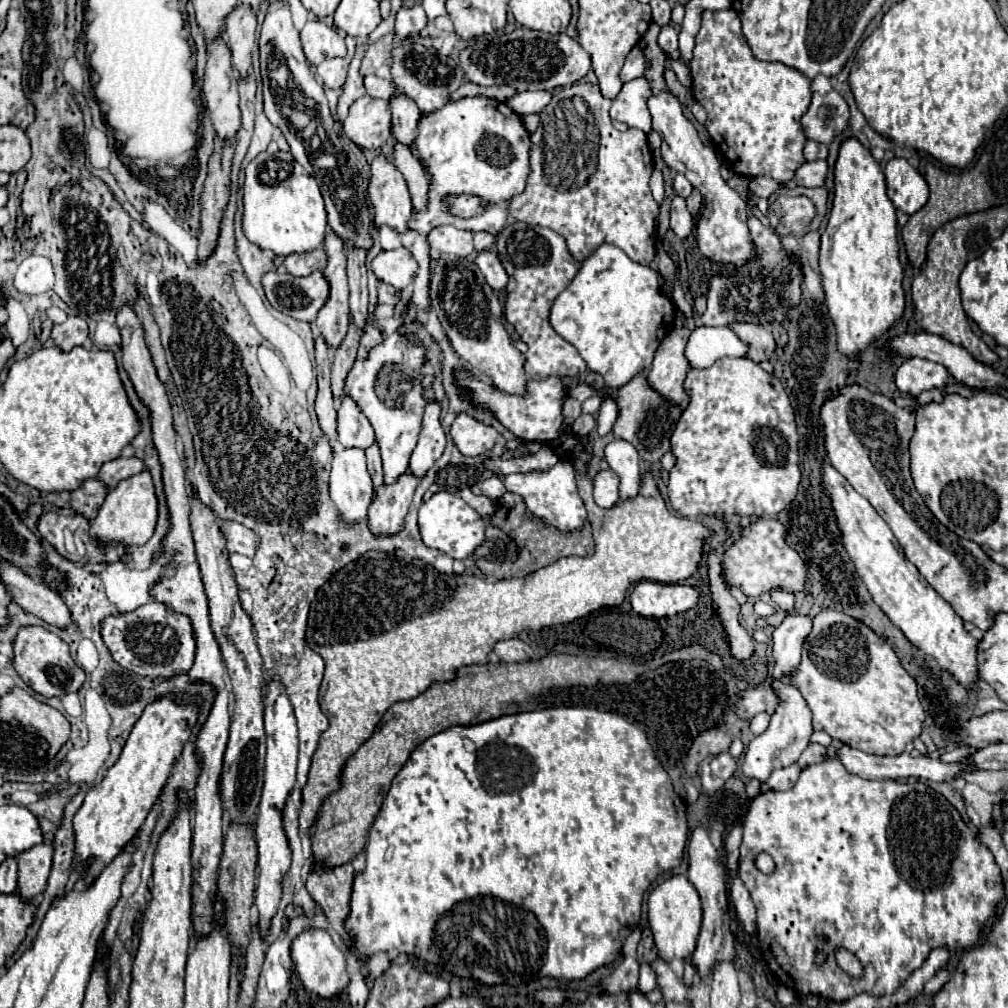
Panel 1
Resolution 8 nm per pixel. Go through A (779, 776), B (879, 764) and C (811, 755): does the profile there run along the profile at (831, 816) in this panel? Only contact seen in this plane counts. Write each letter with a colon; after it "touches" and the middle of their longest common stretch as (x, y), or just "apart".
A: touches (784, 790)
B: touches (868, 778)
C: touches (816, 763)

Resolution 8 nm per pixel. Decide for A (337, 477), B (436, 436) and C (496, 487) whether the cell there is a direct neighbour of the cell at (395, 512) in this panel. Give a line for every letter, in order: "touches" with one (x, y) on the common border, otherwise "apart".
A: touches (370, 504)
B: touches (412, 475)
C: apart

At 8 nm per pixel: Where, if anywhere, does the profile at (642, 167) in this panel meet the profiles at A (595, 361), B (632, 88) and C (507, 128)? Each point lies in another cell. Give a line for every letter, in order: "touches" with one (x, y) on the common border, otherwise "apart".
A: touches (622, 250)
B: touches (639, 129)
C: touches (526, 179)

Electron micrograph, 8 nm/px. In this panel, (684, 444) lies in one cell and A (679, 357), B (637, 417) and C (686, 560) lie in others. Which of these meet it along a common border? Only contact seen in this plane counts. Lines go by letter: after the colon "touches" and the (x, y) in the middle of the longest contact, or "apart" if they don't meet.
A: touches (687, 388)
B: touches (674, 429)
C: touches (681, 515)

